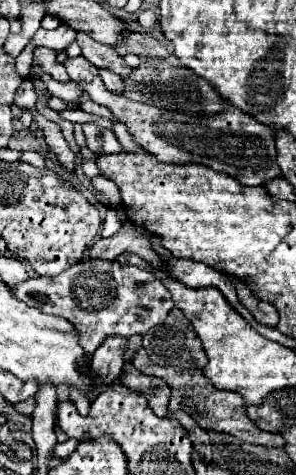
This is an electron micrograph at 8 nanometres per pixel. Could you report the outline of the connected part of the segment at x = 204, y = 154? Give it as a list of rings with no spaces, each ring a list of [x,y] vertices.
[[[74,57],[72,63],[64,63],[70,79],[78,83],[80,89],[88,91],[90,99],[108,107],[116,119],[126,123],[128,131],[134,139],[152,153],[162,163],[186,165],[200,163],[214,171],[228,173],[236,177],[242,185],[258,187],[274,177],[280,177],[276,165],[276,149],[274,137],[270,137],[270,127],[254,121],[254,117],[246,117],[246,113],[238,113],[238,109],[228,107],[216,115],[186,115],[180,111],[166,111],[152,105],[134,103],[122,95],[114,95],[106,89],[100,79],[100,69],[90,65],[86,57]]]

